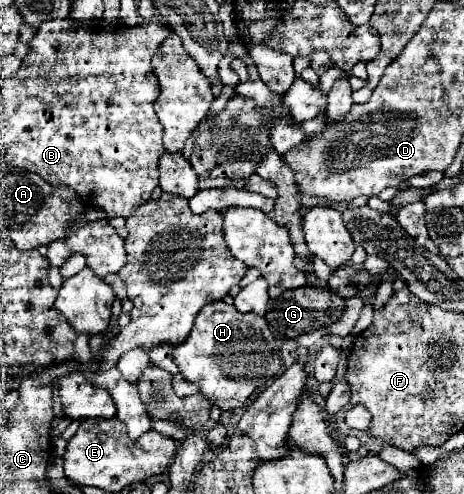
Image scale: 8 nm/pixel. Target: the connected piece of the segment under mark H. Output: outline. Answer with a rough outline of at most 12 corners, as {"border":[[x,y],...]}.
{"border":[[209,303],[173,357],[221,411],[281,371],[265,317]]}

